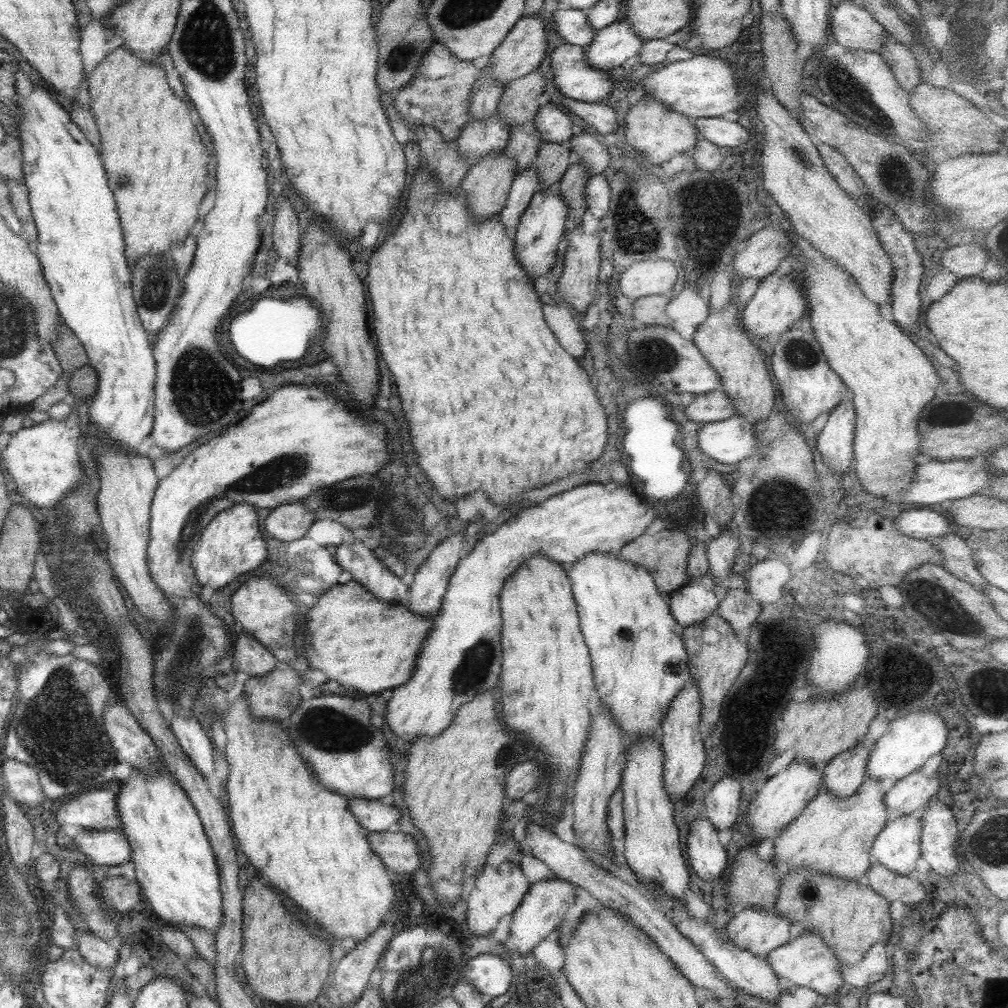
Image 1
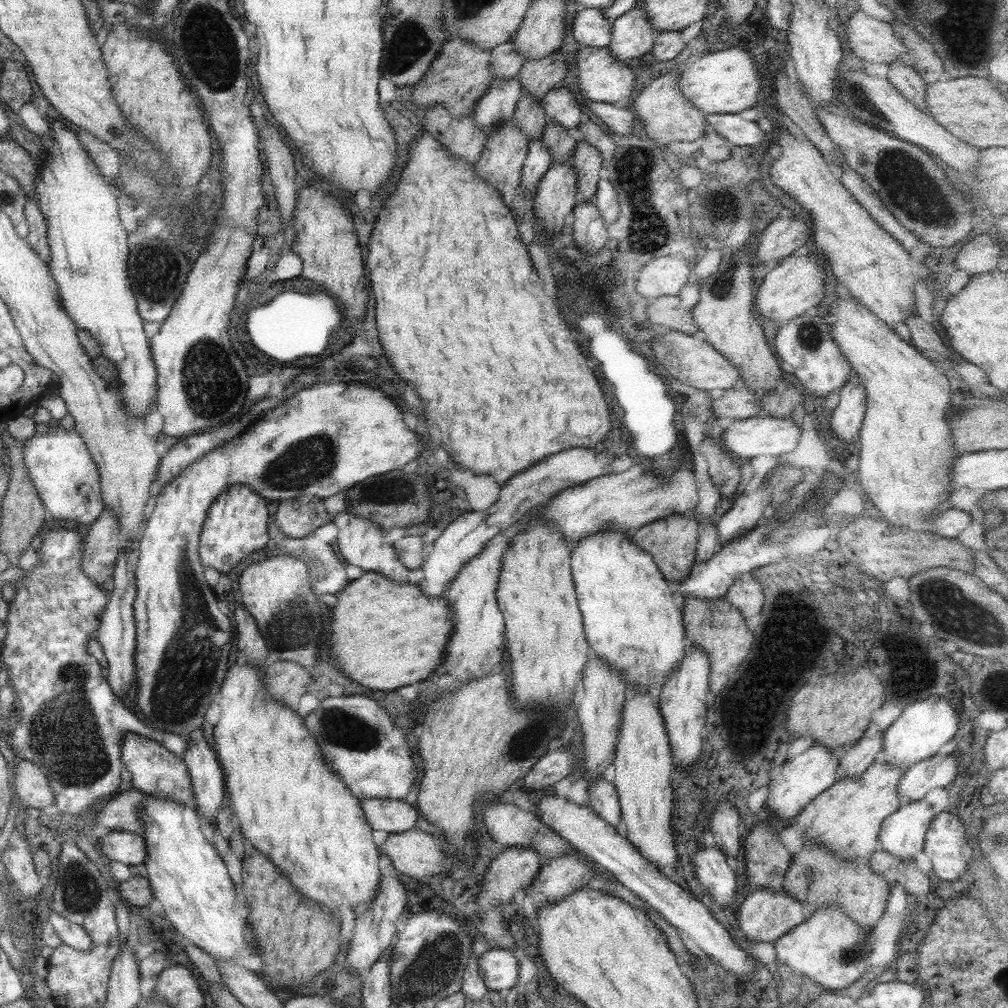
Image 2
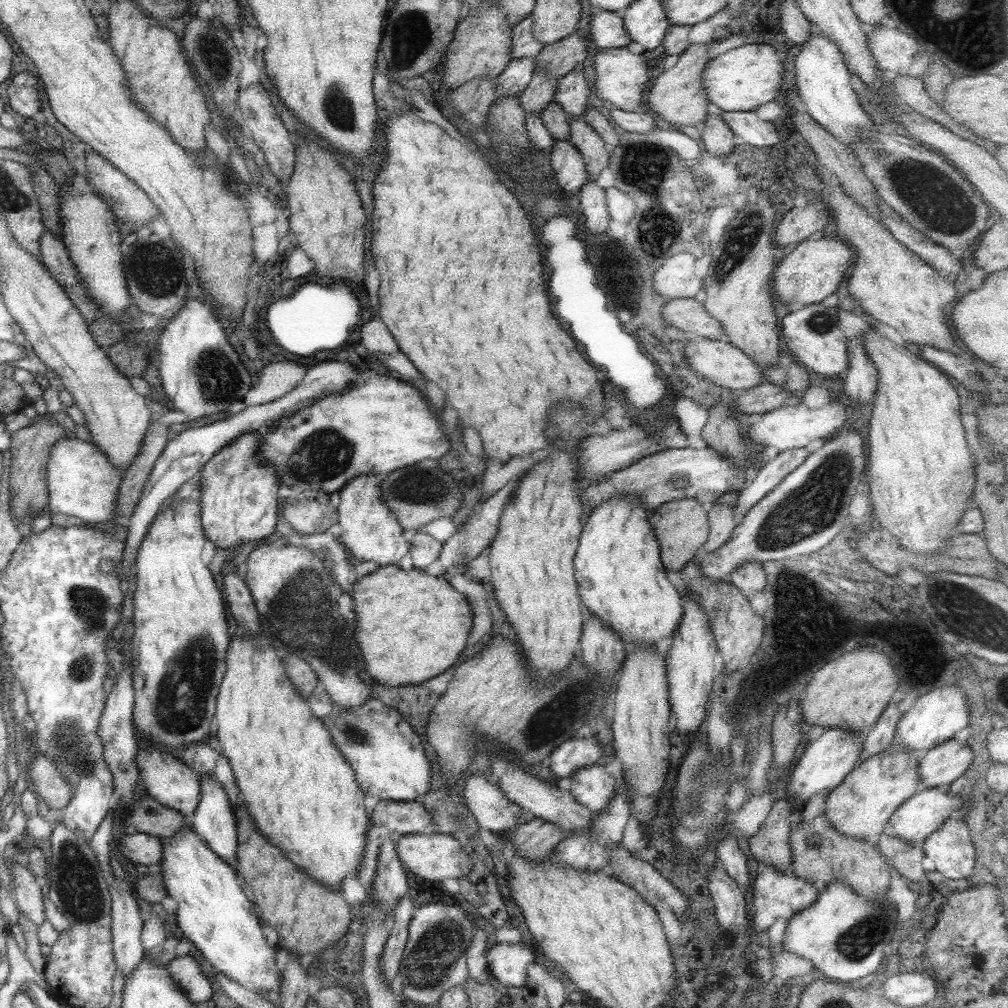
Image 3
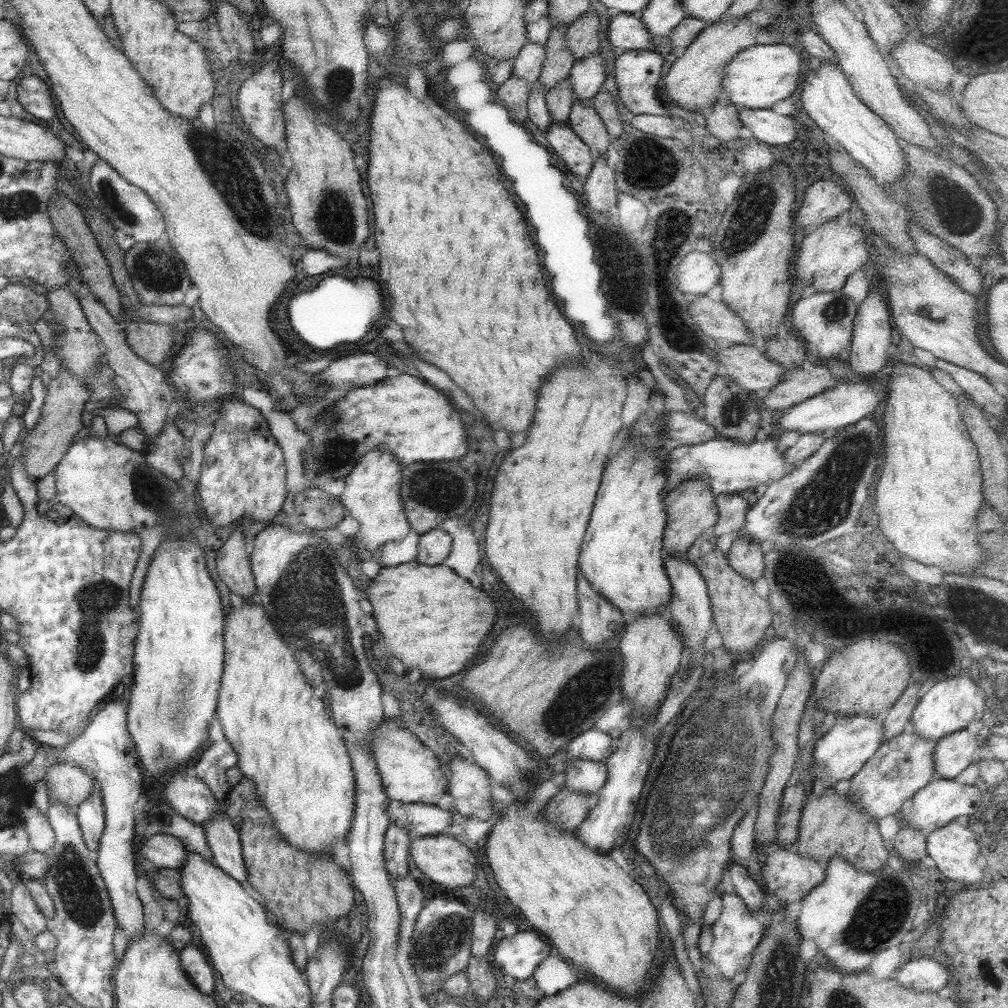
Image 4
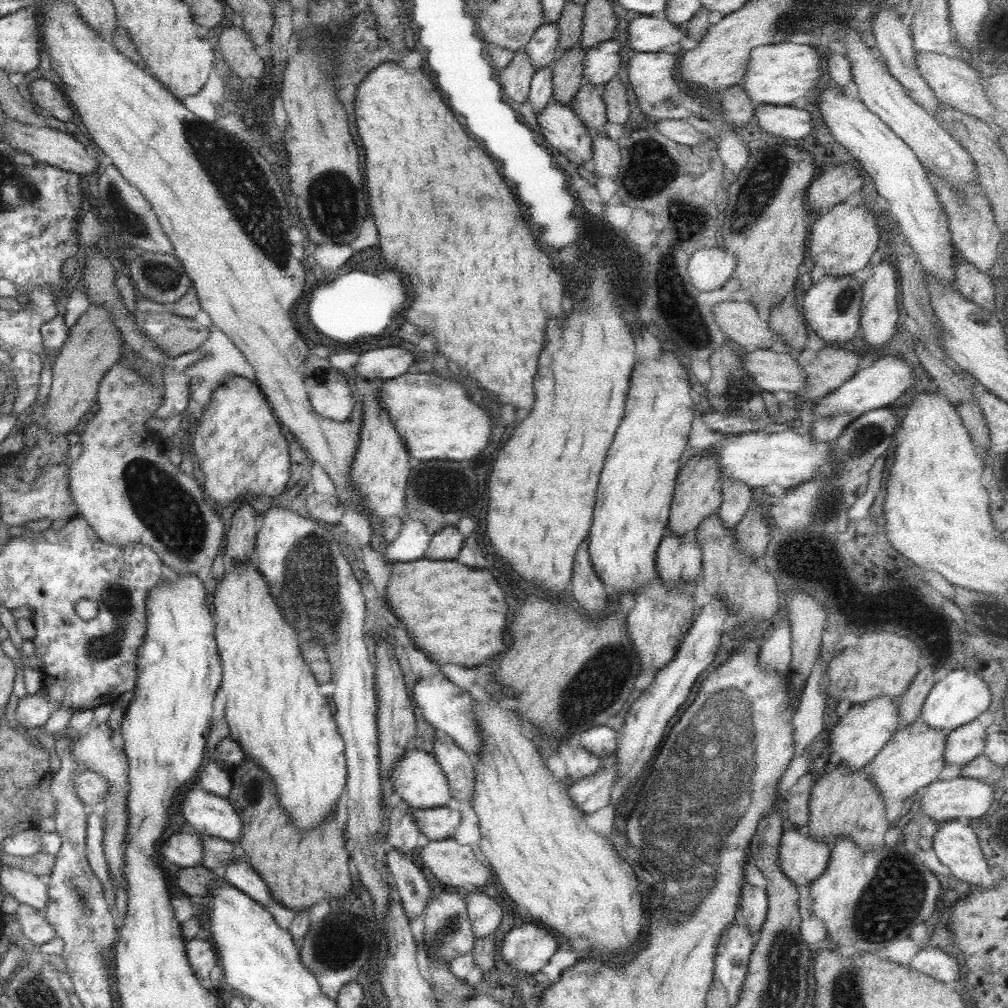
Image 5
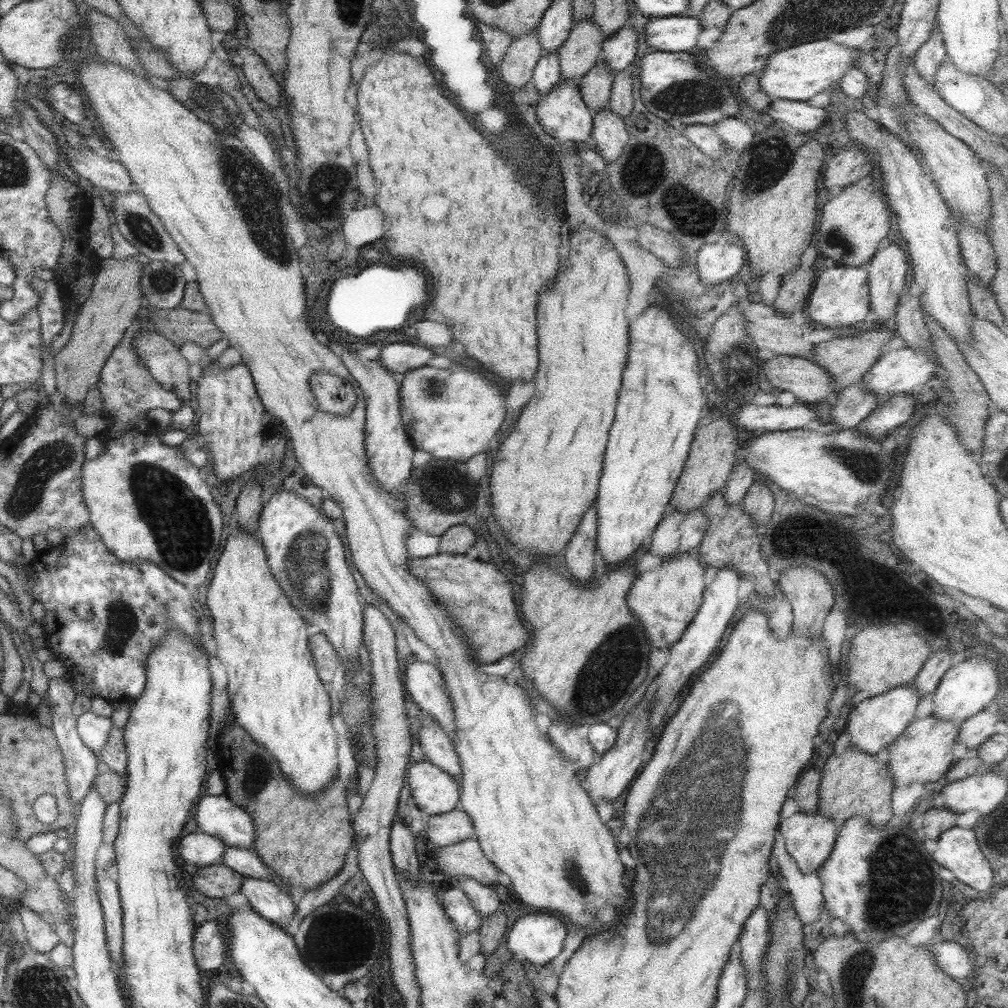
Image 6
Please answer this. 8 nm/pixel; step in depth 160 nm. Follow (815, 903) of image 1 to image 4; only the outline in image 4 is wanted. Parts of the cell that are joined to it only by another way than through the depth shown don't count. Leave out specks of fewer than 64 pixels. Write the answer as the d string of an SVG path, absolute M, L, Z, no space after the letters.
M827 788L820 797L811 795L809 799L807 796L793 847L801 858L814 860L823 871L830 859L838 856L861 872L873 872L886 863L888 843L879 836L876 821L860 812L858 806L848 802L844 796L837 795L832 788Z

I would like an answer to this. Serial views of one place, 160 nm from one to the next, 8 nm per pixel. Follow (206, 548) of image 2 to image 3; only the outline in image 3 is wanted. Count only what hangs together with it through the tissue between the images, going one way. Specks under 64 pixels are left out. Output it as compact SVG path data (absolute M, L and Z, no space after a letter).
M260 431L242 434L225 448L217 450L197 477L202 494L200 523L214 548L227 550L241 542L267 540L277 522L277 492L281 486L273 467L256 460Z

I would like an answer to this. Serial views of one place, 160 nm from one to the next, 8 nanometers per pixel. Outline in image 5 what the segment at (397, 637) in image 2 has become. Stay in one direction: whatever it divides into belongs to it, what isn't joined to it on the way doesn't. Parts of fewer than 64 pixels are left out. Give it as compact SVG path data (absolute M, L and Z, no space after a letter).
M448 526L430 535L422 558L411 562L391 564L385 585L386 604L401 622L407 638L414 648L422 650L439 667L453 664L457 667L477 668L480 664L491 663L506 647L505 600L501 587L487 570L469 568L454 560L465 538L455 526Z

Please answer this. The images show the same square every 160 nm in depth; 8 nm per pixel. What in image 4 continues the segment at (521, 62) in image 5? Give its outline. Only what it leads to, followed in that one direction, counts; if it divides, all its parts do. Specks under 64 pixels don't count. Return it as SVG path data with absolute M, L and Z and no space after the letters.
M511 76L493 90L493 101L508 110L510 118L522 124L526 118L526 100L529 85L516 76Z

